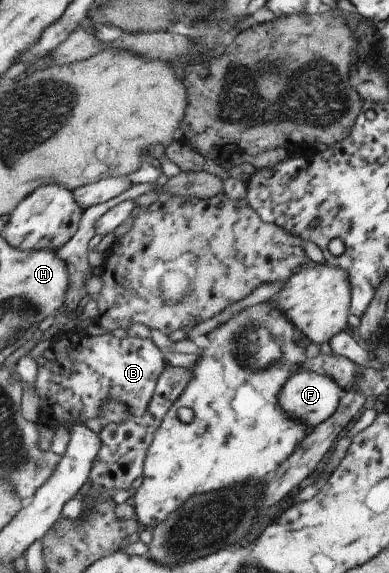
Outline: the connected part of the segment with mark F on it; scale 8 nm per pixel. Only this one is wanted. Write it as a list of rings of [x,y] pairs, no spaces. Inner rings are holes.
[[[303,371],[287,380],[278,400],[290,418],[313,429],[337,411],[342,400],[341,390],[329,376]]]

